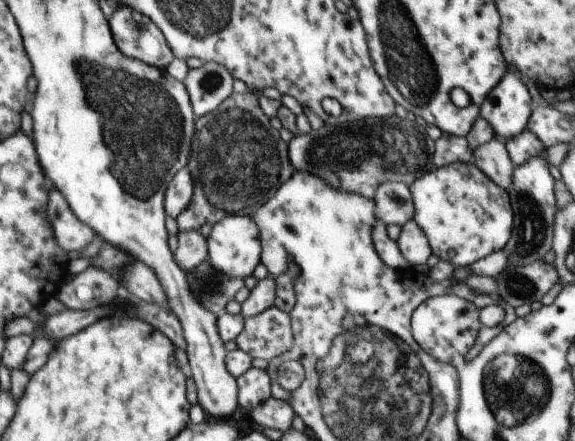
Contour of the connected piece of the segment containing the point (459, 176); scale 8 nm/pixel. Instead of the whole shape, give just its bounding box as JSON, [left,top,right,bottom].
[409,161,514,268]

